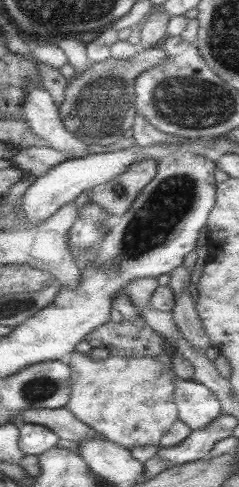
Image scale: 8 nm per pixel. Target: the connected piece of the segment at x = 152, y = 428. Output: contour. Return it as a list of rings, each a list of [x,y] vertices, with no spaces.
[[[74,351],[70,366],[71,395],[65,406],[78,421],[85,423],[114,444],[132,449],[133,447],[151,446],[159,443],[160,438],[177,419],[177,408],[174,404],[176,384],[173,372],[163,363],[152,357],[108,356],[106,359],[93,359],[87,354]]]

